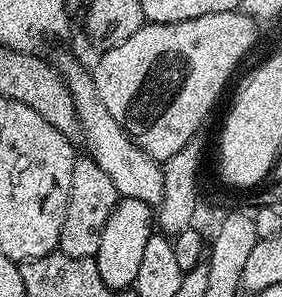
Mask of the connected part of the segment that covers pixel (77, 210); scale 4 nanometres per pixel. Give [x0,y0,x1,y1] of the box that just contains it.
[57,155,118,259]

